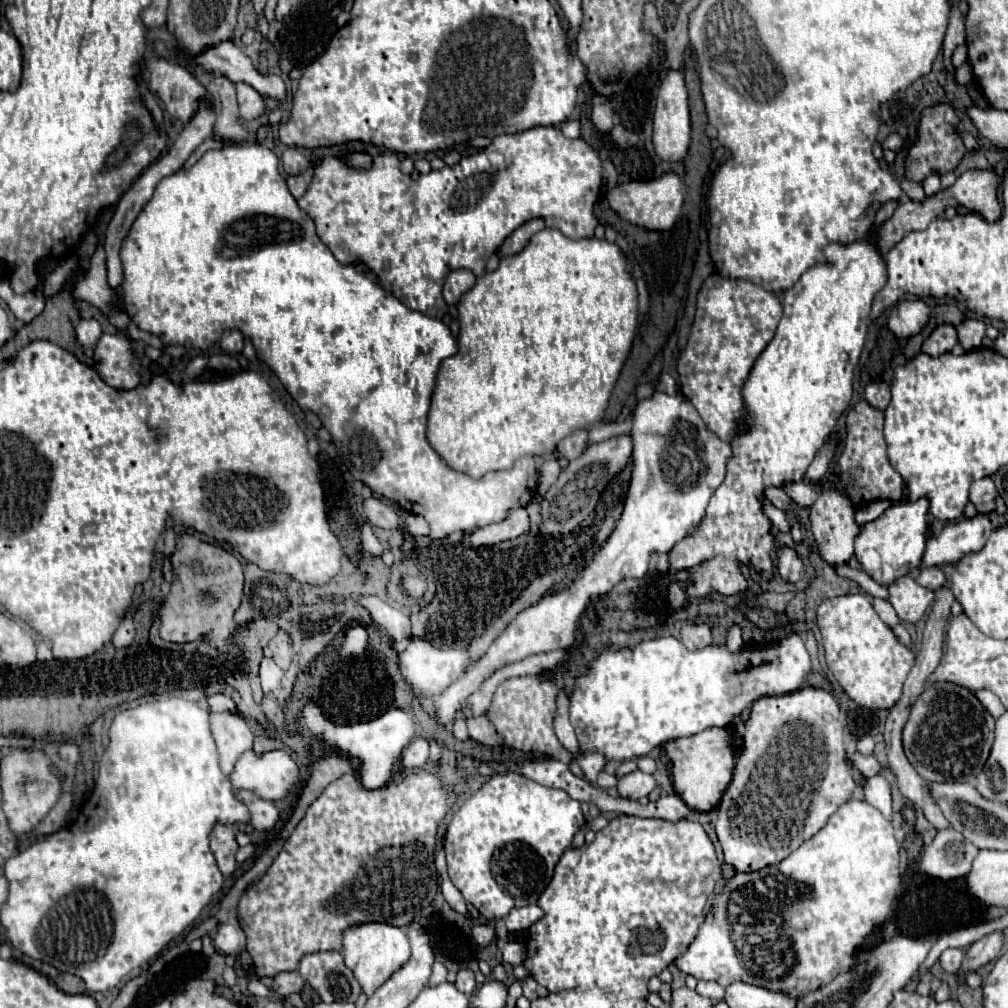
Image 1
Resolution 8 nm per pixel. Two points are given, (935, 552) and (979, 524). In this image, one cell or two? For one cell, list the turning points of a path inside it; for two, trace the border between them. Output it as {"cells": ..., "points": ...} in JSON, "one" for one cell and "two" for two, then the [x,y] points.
{"cells":"one","points":[[952,530],[969,529]]}

